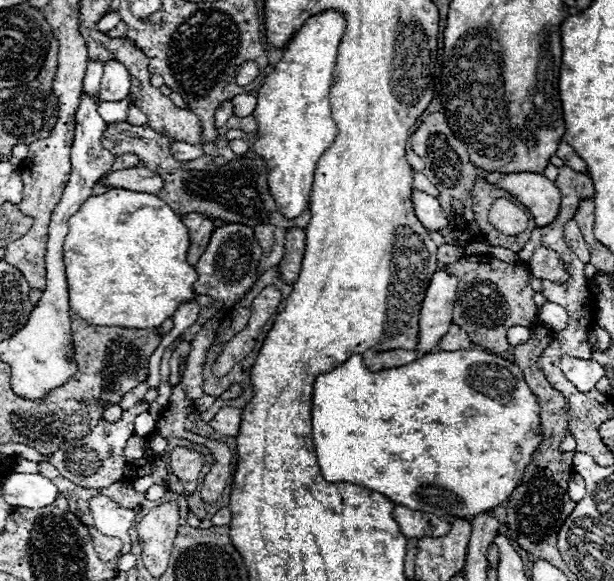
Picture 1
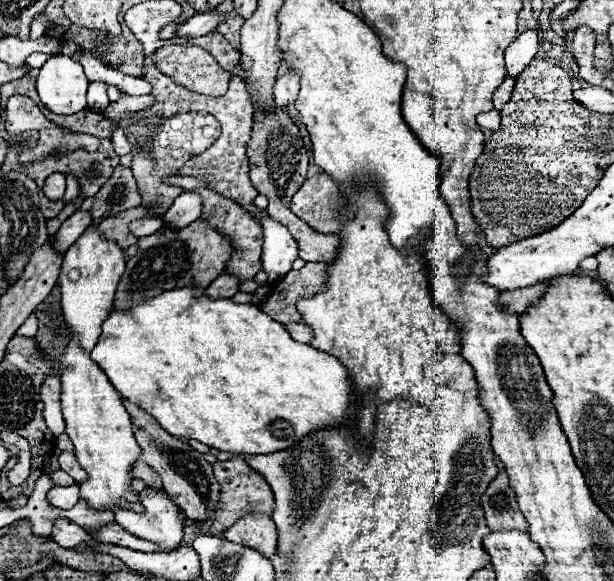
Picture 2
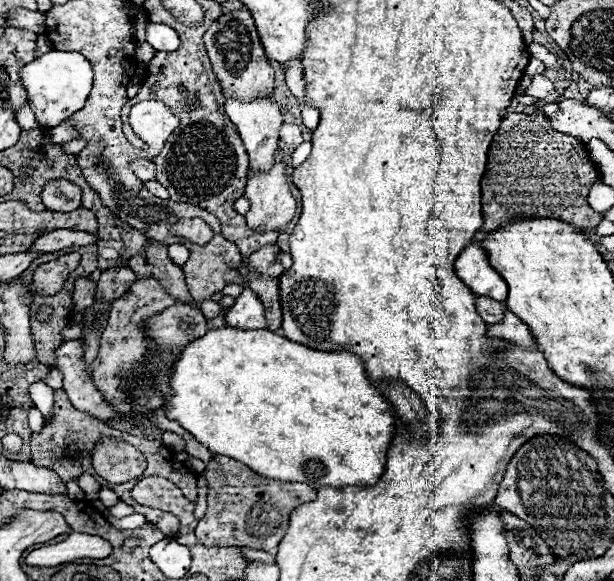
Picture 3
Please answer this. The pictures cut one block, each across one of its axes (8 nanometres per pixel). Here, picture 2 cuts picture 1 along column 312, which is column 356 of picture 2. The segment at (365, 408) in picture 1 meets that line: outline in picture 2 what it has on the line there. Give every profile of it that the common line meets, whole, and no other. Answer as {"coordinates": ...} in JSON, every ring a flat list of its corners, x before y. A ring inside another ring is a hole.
{"coordinates":[[176,288,176,290,162,292,162,294,154,296,152,300,148,300,144,304,138,304,136,308,128,310,126,314,112,310,108,320,102,324,102,336,92,350,92,360,102,366,102,370,106,372,110,382,114,384,114,388,124,398,128,398,130,402,138,404,142,410,152,414,168,434,172,434,176,438,188,438,188,440,194,438,194,440,198,440,198,442,202,442,210,448,220,450,220,452,232,452,232,454,280,452,280,450,290,448,290,444,296,444,298,440,302,440,302,436,308,436,310,432,316,432,316,430,322,430,322,428,338,428,338,426,354,428,354,438,366,448,372,446,372,436,374,436,374,430,376,430,374,390,370,388,364,396,358,396,356,388,352,384,352,376,348,374,348,368,344,368,344,364,340,364,334,356,328,356,328,354,312,348,310,344,296,342,282,328,280,322,272,320,268,314,264,314,260,308,256,308,252,304,234,304,230,298,210,300,204,294,194,300,192,288]]}

